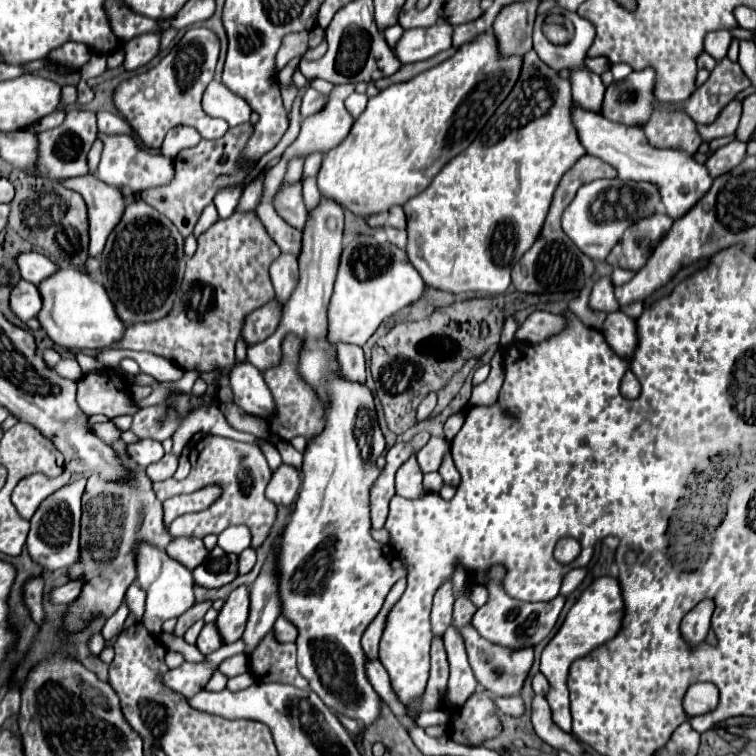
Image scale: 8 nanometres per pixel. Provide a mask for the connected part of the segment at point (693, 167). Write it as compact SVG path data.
M574 104L574 108L572 108L572 116L574 116L574 126L578 130L580 142L586 148L586 152L612 164L618 170L620 180L636 180L636 182L646 180L646 182L656 182L660 186L666 214L672 220L682 218L710 190L712 178L708 176L706 166L694 162L690 154L686 154L682 150L652 148L644 136L644 130L626 126L626 124L618 124L618 122L610 122L596 112L580 108L578 104Z

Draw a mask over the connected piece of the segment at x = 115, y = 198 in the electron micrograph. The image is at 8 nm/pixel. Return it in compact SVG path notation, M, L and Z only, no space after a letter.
M94 174L60 180L60 184L82 194L90 218L90 256L98 256L106 244L108 234L124 214L126 198L122 190L104 184Z

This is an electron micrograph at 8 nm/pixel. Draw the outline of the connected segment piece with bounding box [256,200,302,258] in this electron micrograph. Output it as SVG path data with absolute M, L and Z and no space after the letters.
M264 200L264 204L260 204L260 208L256 208L256 214L262 220L262 224L266 226L268 234L280 246L280 250L284 254L292 254L298 258L302 252L302 232L292 228L290 224L286 224L278 216L278 212L272 208L272 202L268 202L268 200Z

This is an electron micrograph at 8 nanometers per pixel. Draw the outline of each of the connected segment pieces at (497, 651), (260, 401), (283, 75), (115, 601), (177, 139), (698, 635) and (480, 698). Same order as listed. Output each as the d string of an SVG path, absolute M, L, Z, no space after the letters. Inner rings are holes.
M466 596L456 598L454 614L452 614L452 626L460 632L460 636L464 640L468 662L470 662L470 666L474 670L476 680L490 692L490 696L516 696L516 694L520 694L520 690L524 686L524 680L526 680L526 676L528 676L528 672L532 668L532 662L534 662L532 654L520 654L520 650L506 650L502 646L486 642L476 632L476 628L472 626L474 612L476 612L476 606Z
M250 362L236 364L230 372L230 388L234 392L234 402L244 412L272 422L276 416L276 404L258 368L254 368Z
M294 58L292 62L288 62L280 72L278 72L278 88L282 90L284 86L292 86L292 72L294 72L294 68L298 66L298 62L300 62L300 58Z
M136 466L136 476L130 482L110 484L102 482L98 476L90 476L84 496L82 496L82 534L80 546L82 556L76 566L72 566L72 578L84 576L86 582L78 600L70 606L66 616L66 628L70 632L80 630L86 620L94 614L112 616L124 600L128 586L134 582L134 542L150 542L158 548L166 548L174 536L164 524L162 502L152 492L152 482L146 472Z
M176 126L176 128L172 128L172 130L166 134L164 144L162 144L162 154L168 156L168 158L174 158L180 150L198 144L200 138L202 138L202 136L200 136L194 128Z
M704 600L684 616L684 620L680 624L680 632L682 632L682 638L688 644L688 648L696 648L706 640L708 630L710 630L712 612L714 612L714 602Z
M480 686L460 708L452 710L452 718L454 732L448 732L450 740L468 748L482 746L482 742L502 732L500 712L496 712L494 700Z

